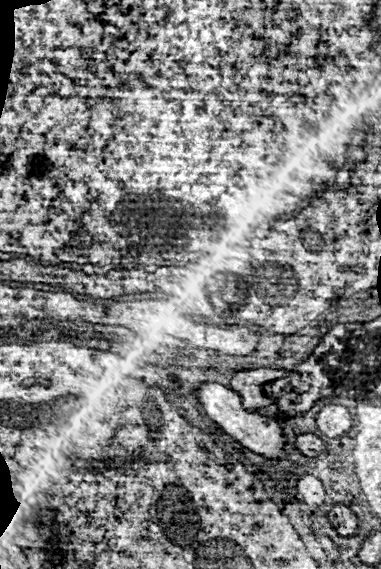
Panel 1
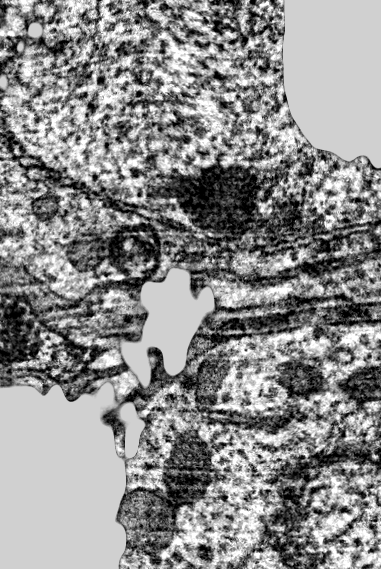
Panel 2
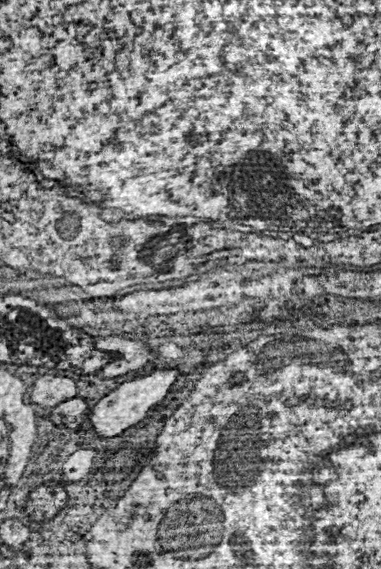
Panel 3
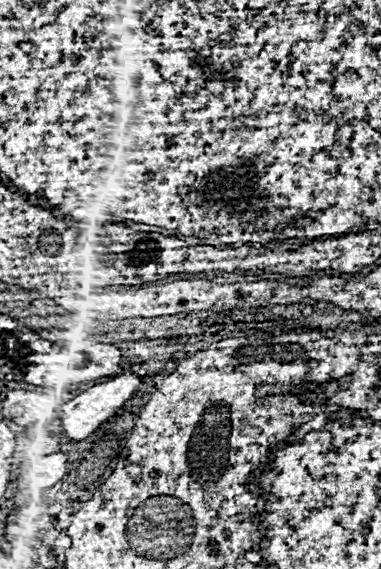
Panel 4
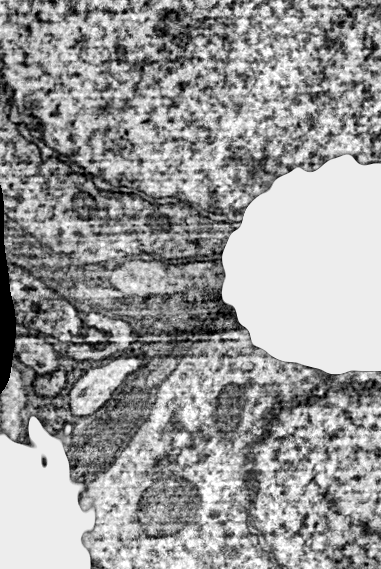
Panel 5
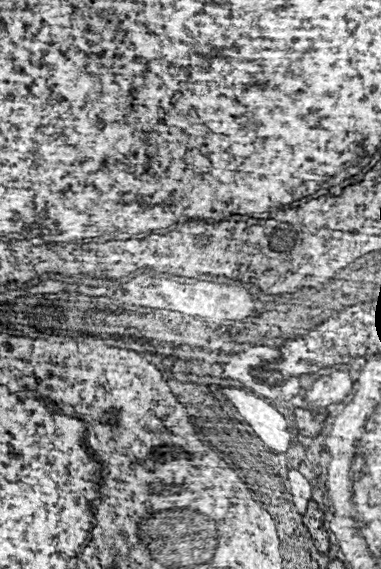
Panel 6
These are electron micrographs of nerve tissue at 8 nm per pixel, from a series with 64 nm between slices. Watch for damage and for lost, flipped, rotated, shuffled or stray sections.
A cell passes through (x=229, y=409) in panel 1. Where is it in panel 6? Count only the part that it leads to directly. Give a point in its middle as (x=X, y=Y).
(x=270, y=428)

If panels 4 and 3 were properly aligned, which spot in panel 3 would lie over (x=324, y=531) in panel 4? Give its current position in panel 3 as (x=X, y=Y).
(x=366, y=536)

